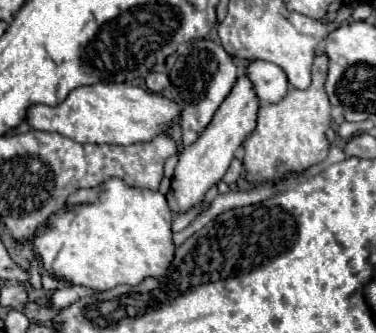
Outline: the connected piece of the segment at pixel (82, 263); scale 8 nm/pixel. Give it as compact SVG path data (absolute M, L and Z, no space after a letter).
M110 178L94 190L78 190L68 202L80 206L54 214L50 228L42 234L38 230L32 240L48 274L92 290L110 290L122 284L138 286L144 278L164 276L176 252L172 242L174 212L164 194L130 188L120 178Z

